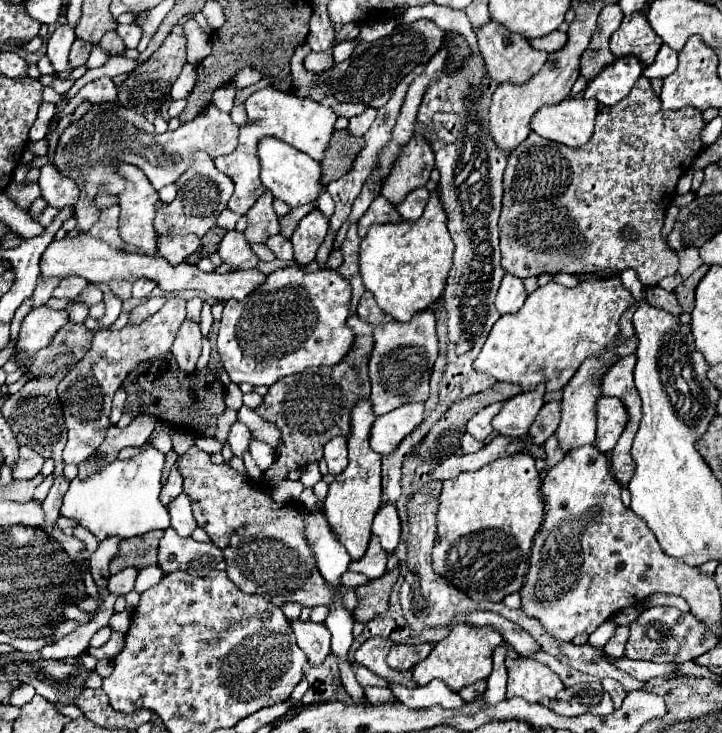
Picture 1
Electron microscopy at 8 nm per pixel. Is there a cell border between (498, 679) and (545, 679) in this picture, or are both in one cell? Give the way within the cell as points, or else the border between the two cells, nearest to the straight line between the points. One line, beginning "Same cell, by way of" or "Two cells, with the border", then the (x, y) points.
Two cells, with the border (506, 698), (508, 673), (505, 661), (507, 657), (516, 658), (516, 656), (518, 656)

